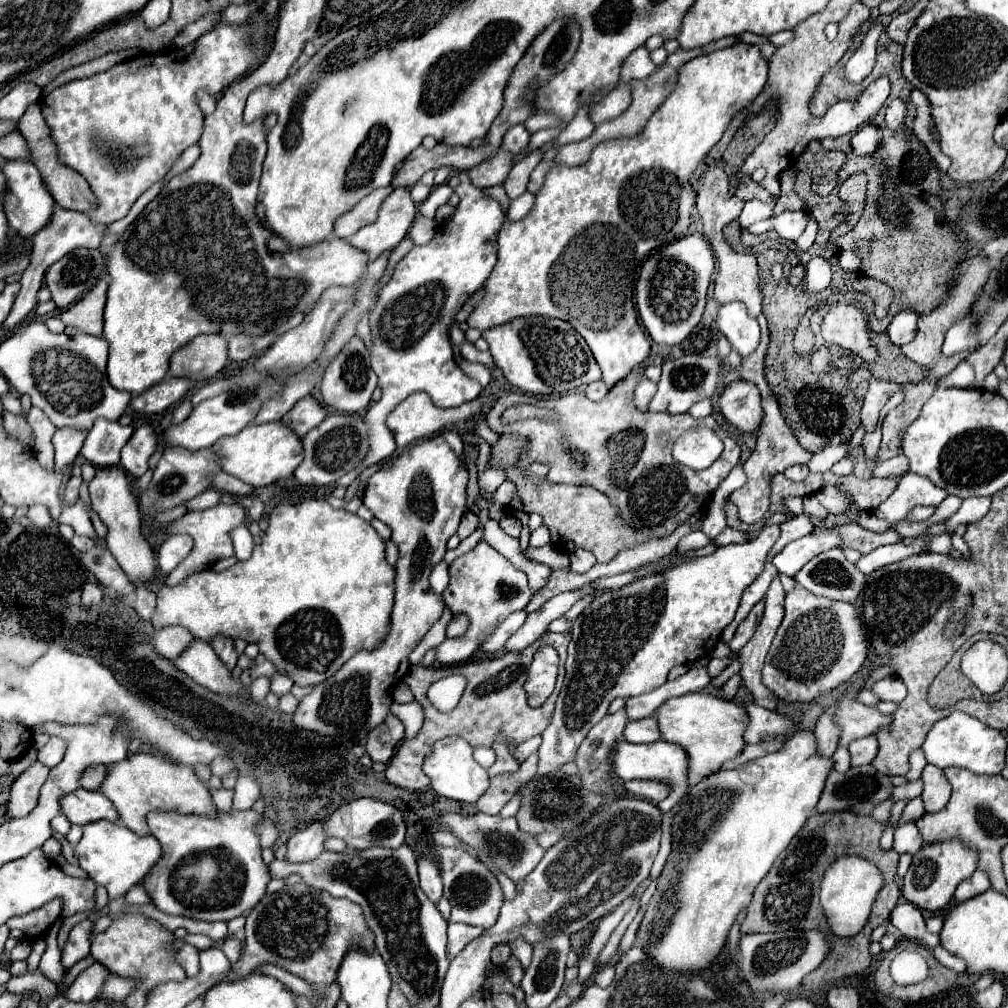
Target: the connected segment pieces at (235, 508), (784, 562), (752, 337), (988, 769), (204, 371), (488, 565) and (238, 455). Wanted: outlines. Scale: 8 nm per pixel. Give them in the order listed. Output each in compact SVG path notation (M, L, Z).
M217 504L215 508L209 508L209 510L203 510L203 512L187 512L183 518L175 520L167 532L171 534L189 534L193 540L195 540L195 546L193 550L189 552L189 556L179 564L179 568L175 568L165 584L167 586L177 586L181 584L189 574L193 574L197 568L201 566L211 566L215 564L217 560L223 560L223 558L229 558L233 556L233 546L231 546L231 538L229 538L229 532L239 526L241 522L245 520L245 510L239 506L239 504Z
M825 528L821 534L809 534L803 536L791 544L787 544L775 558L773 558L773 566L787 576L795 576L811 558L819 556L821 552L829 550L829 548L839 548L841 546L841 536L831 530Z
M729 302L721 304L717 318L715 318L719 330L727 336L733 348L739 350L741 356L753 352L759 342L759 324L755 318L751 318L741 306L741 302Z
M953 712L939 722L933 724L929 730L923 746L921 746L925 758L929 764L937 768L965 768L975 774L999 774L1005 768L1005 750L1007 750L1007 740L1001 732L989 728L981 720L975 720L969 714L963 712Z
M203 334L171 356L169 374L189 380L207 380L227 364L227 338Z
M481 540L471 552L459 556L449 566L449 586L443 592L443 602L451 608L453 614L469 616L469 630L463 638L445 640L435 648L435 660L441 666L461 664L471 658L481 644L493 634L493 630L513 612L523 610L531 600L531 590L527 586L527 574L517 570L505 556L501 556L495 548L491 548L485 540Z
M269 422L269 424L259 424L259 426L251 424L235 436L221 438L211 450L217 456L221 454L217 462L223 472L243 480L245 484L253 488L289 478L293 470L301 464L301 440L281 422Z

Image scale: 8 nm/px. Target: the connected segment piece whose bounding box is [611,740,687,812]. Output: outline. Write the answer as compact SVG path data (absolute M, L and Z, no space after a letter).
M617 742L613 756L611 756L611 764L613 764L613 774L621 780L647 780L647 778L661 778L665 782L675 782L673 784L673 794L669 794L669 798L665 798L659 804L661 812L669 812L685 794L687 790L687 774L685 774L685 752L681 750L681 746L673 746L671 742L653 742L653 744L629 744L629 742Z

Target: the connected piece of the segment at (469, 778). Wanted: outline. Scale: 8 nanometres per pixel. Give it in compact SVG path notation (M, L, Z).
M461 736L437 740L423 762L423 772L431 780L431 788L445 798L461 802L477 802L489 786L489 774L473 760L473 746Z

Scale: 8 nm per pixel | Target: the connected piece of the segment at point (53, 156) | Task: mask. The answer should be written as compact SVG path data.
M31 104L25 114L17 120L17 130L21 132L21 136L25 138L29 152L31 152L31 162L37 166L37 170L41 172L43 184L47 186L49 194L53 196L53 200L57 202L57 206L67 208L67 210L79 210L79 212L89 212L95 206L95 198L93 192L89 190L89 184L85 182L85 178L81 174L77 174L75 170L71 170L69 166L61 164L57 158L57 146L51 138L51 130L47 126L47 122L41 116L41 106L39 104Z

